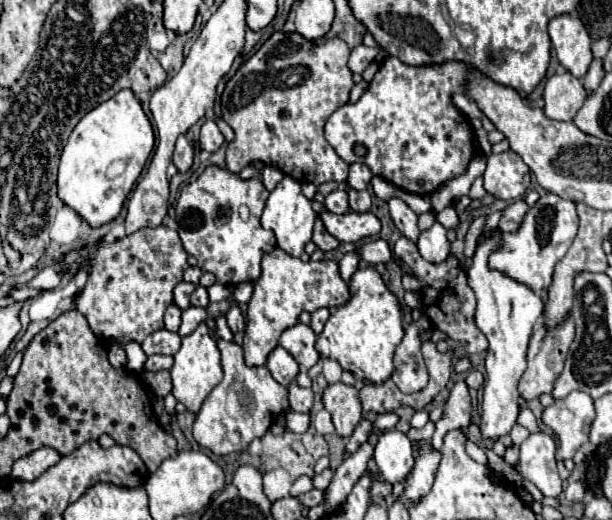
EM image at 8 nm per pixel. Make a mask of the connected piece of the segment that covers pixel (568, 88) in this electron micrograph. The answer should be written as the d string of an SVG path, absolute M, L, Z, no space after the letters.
M569 71L555 73L553 77L547 79L545 91L545 115L549 119L557 121L571 121L587 99L587 89L583 87L583 81L573 77Z

